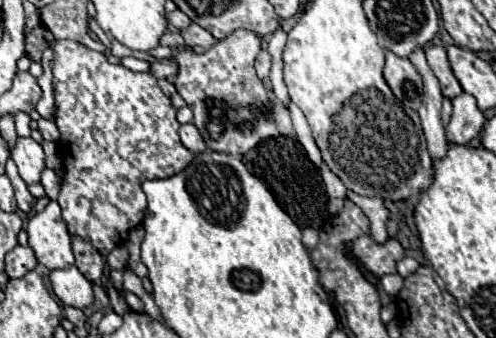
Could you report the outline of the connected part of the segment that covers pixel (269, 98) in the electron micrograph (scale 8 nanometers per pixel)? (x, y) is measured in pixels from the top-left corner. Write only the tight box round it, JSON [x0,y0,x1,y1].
[174,29,294,155]

